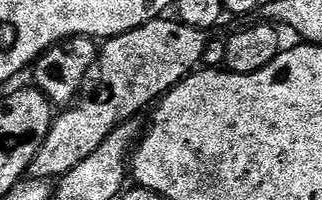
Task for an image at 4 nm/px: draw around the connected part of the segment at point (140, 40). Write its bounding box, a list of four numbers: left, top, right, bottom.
[29,18,208,182]

